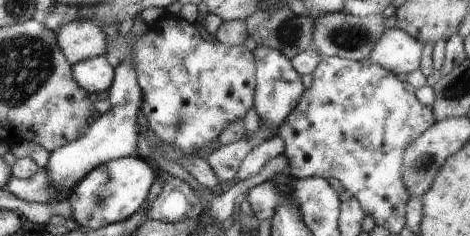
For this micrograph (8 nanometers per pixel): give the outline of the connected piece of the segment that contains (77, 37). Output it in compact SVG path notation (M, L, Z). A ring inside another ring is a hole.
M77 19L63 25L56 35L60 49L72 65L93 57L106 56L108 52L106 34L99 25L87 19Z

